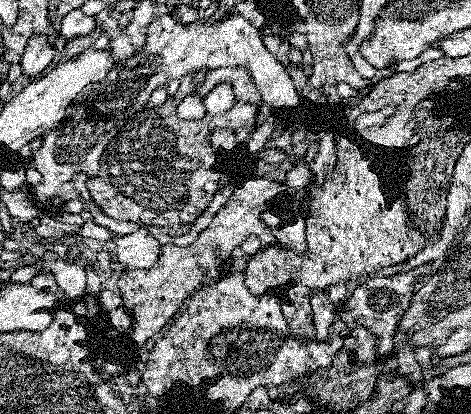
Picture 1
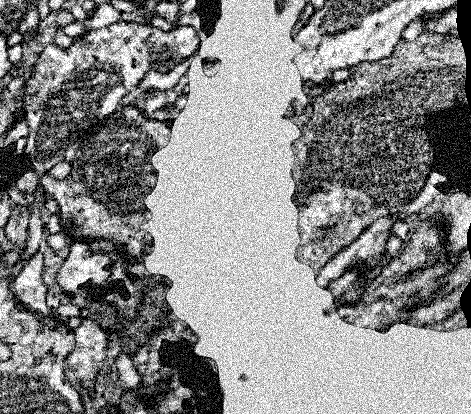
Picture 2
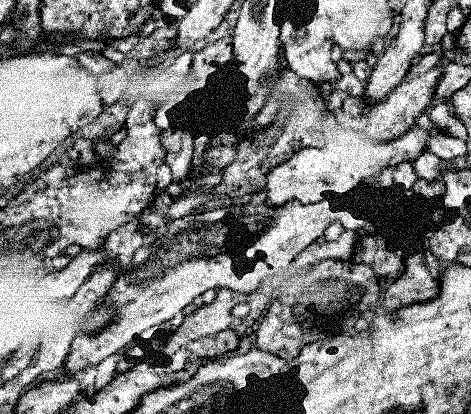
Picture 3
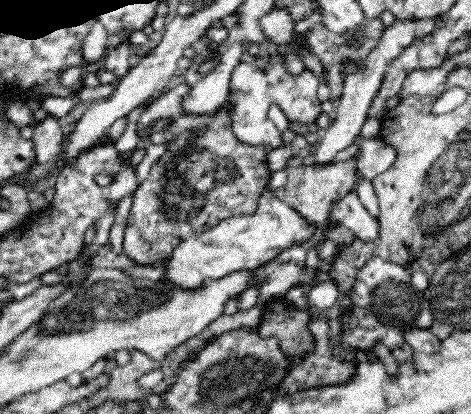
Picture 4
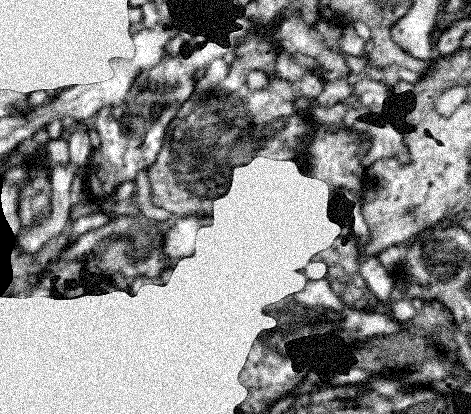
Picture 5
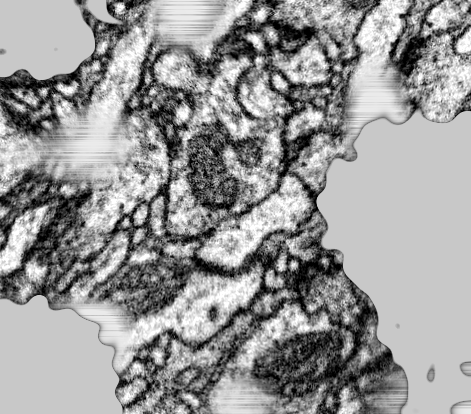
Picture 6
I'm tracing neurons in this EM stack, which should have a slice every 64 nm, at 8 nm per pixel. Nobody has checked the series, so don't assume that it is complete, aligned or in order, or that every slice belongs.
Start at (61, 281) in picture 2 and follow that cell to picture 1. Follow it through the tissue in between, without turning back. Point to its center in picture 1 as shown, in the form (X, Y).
(137, 250)

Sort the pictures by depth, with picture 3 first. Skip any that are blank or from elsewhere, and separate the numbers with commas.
3, 4, 6, 5, 1, 2

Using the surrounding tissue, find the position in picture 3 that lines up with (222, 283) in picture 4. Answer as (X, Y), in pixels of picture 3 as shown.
(307, 211)

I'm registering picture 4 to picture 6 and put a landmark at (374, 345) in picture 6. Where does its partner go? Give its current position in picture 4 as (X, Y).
(317, 381)

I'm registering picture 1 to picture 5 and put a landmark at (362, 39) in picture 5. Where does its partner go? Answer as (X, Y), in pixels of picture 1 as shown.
(305, 49)

